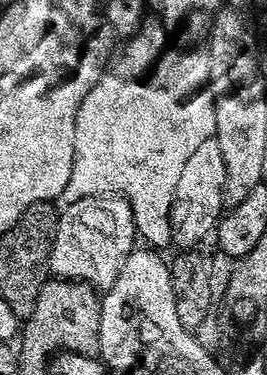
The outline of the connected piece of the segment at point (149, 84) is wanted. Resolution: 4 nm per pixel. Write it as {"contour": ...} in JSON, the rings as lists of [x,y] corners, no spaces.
{"contour":[[[143,20],[137,33],[121,46],[120,52],[113,58],[112,64],[102,74],[102,78],[84,95],[80,103],[80,111],[76,115],[76,143],[74,144],[74,158],[72,159],[72,176],[74,176],[74,201],[82,197],[95,195],[121,195],[126,198],[130,210],[134,216],[134,228],[137,236],[142,237],[147,246],[159,247],[158,245],[171,244],[170,212],[172,211],[176,183],[179,180],[180,171],[188,160],[188,155],[199,147],[200,143],[214,136],[216,127],[216,111],[214,110],[214,97],[210,93],[210,72],[208,71],[208,59],[205,52],[189,53],[186,49],[169,49],[166,46],[167,26],[161,20]]]}

